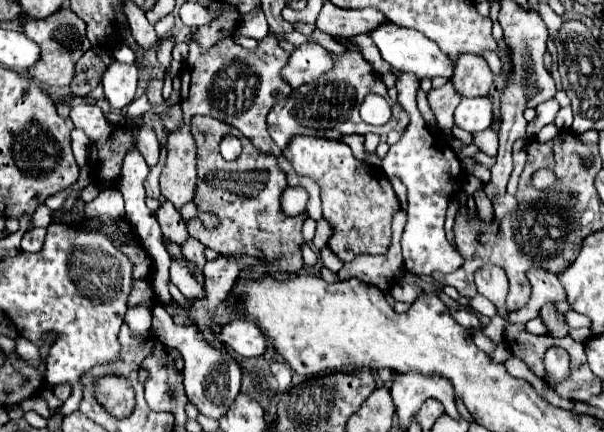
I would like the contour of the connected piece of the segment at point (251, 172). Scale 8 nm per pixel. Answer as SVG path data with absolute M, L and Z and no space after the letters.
M196 115L192 119L192 133L198 143L198 175L200 183L196 187L196 207L198 213L210 211L220 217L220 227L214 231L208 231L202 227L200 219L194 217L188 221L188 233L190 237L198 239L208 249L218 251L220 255L252 255L260 261L272 261L274 257L284 257L276 265L280 271L296 273L302 269L302 255L300 245L302 239L302 223L308 217L286 217L280 209L280 195L286 189L286 175L276 167L276 159L272 155L264 155L252 147L250 139L244 139L244 135L236 135L242 141L242 153L234 161L224 161L218 143L226 133L232 133L234 127L226 125L218 119L212 119L208 115Z

